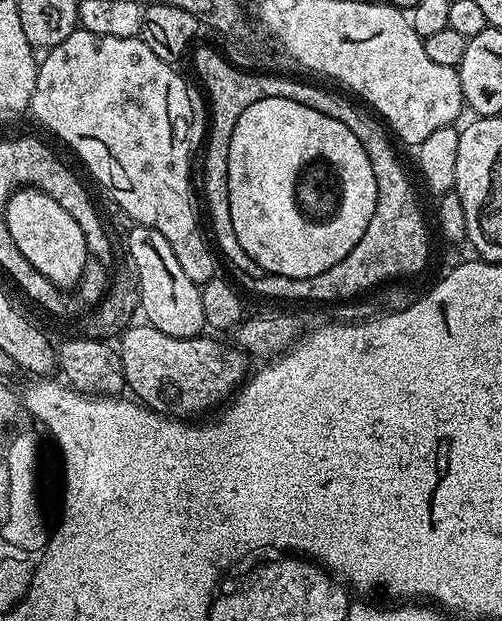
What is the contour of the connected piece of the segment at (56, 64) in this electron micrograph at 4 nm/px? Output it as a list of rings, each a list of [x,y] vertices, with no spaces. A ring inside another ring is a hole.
[[[79,28],[70,36],[66,36],[66,40],[62,40],[62,44],[51,47],[45,54],[48,55],[45,58],[41,57],[38,62],[36,83],[34,84],[30,107],[31,113],[36,113],[37,120],[42,125],[49,126],[84,161],[85,168],[112,193],[113,200],[133,218],[131,221],[135,225],[149,226],[154,228],[154,232],[162,232],[162,236],[166,236],[170,248],[174,248],[174,256],[178,256],[178,264],[182,264],[182,272],[186,272],[186,276],[190,276],[190,280],[203,284],[209,282],[211,278],[217,277],[217,255],[214,253],[206,234],[206,239],[204,239],[204,234],[200,231],[202,218],[201,215],[200,218],[196,215],[198,198],[197,195],[196,198],[192,195],[192,98],[188,95],[188,86],[184,83],[183,76],[175,70],[177,67],[173,63],[154,56],[154,51],[151,48],[146,48],[146,44],[139,36],[134,38],[98,36],[94,32],[86,32]]]

